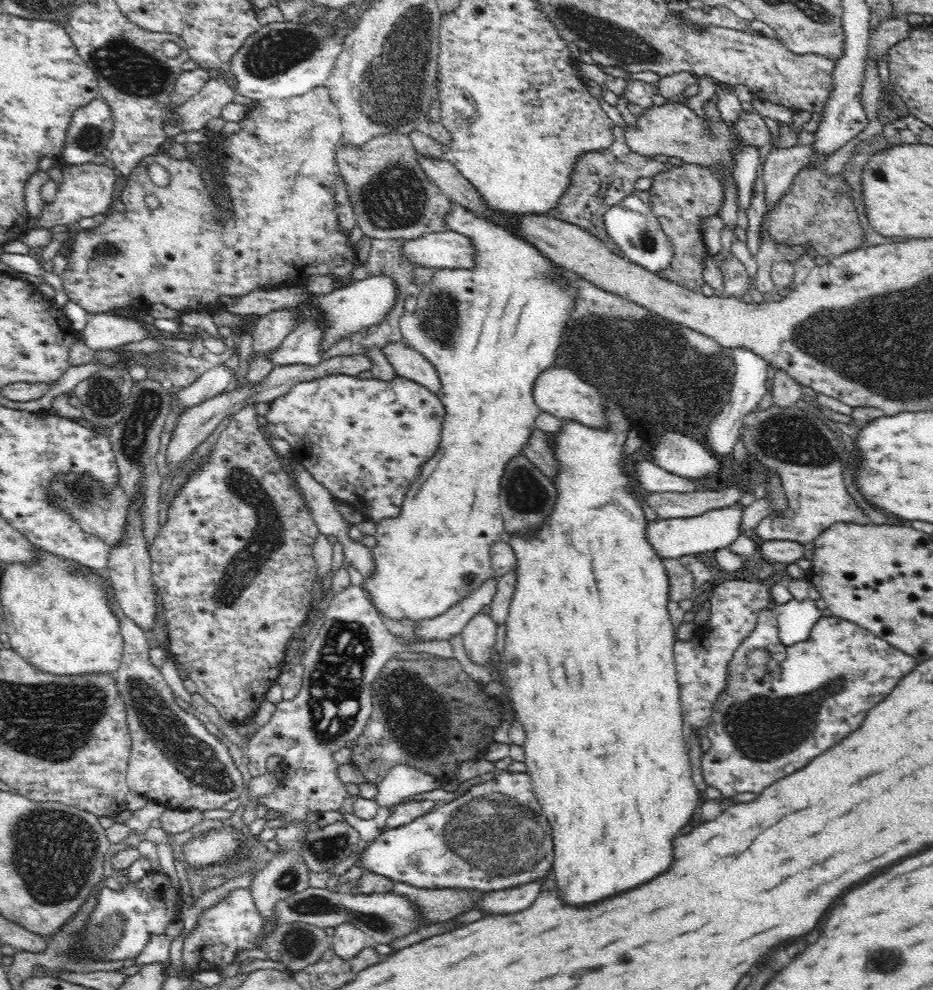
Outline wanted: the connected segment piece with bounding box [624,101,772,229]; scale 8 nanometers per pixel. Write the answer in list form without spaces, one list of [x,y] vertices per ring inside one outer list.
[[[668,101],[664,105],[654,105],[645,110],[644,114],[636,117],[634,126],[626,126],[625,138],[626,144],[638,155],[646,156],[646,159],[656,158],[656,156],[674,156],[686,163],[702,165],[714,169],[722,169],[722,180],[724,190],[724,202],[722,208],[719,208],[719,217],[723,220],[724,227],[735,229],[737,226],[736,206],[737,186],[731,177],[733,169],[733,156],[737,147],[733,147],[733,142],[744,142],[746,145],[752,145],[762,152],[763,146],[769,144],[771,132],[764,116],[758,112],[742,111],[739,117],[732,124],[723,122],[711,122],[704,118],[698,118],[686,105],[682,103]]]

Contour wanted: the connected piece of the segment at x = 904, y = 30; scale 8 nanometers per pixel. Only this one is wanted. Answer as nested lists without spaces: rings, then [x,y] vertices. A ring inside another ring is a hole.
[[[884,18],[869,32],[869,60],[874,62],[884,50],[908,34],[907,18]]]

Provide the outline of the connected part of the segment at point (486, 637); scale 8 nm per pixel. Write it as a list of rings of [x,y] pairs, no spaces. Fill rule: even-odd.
[[[486,613],[475,614],[461,630],[462,648],[474,664],[489,665],[492,646],[498,641],[498,624]]]

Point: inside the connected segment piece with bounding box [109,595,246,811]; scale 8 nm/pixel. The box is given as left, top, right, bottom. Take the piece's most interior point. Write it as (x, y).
(174, 760)

